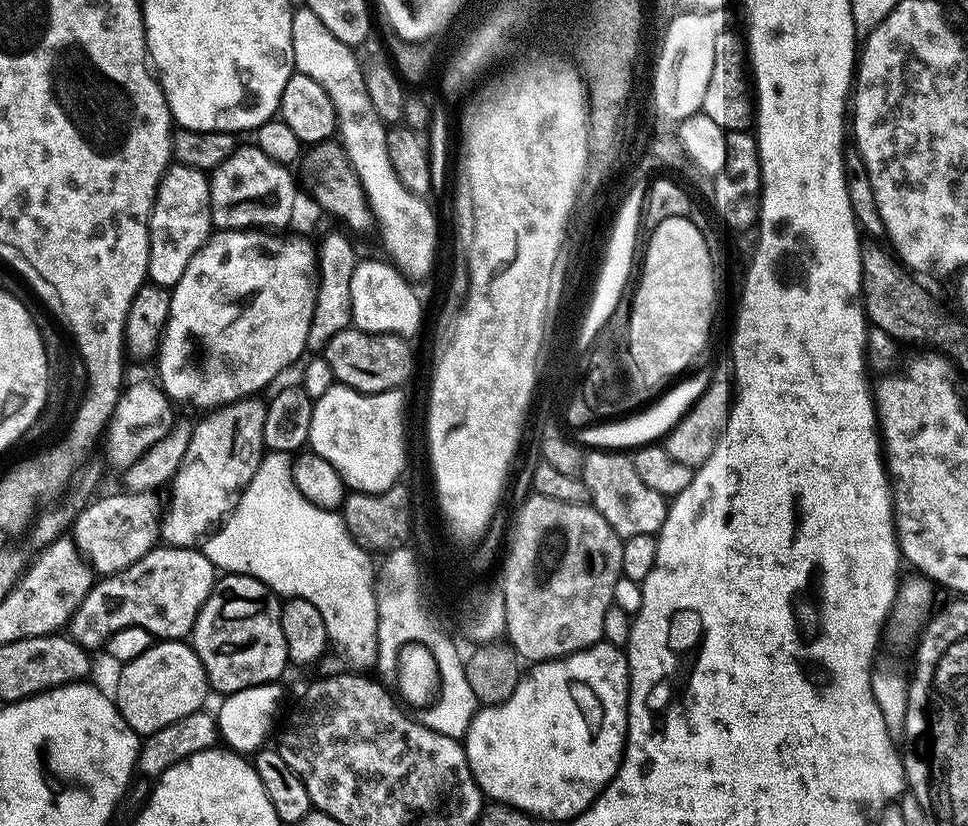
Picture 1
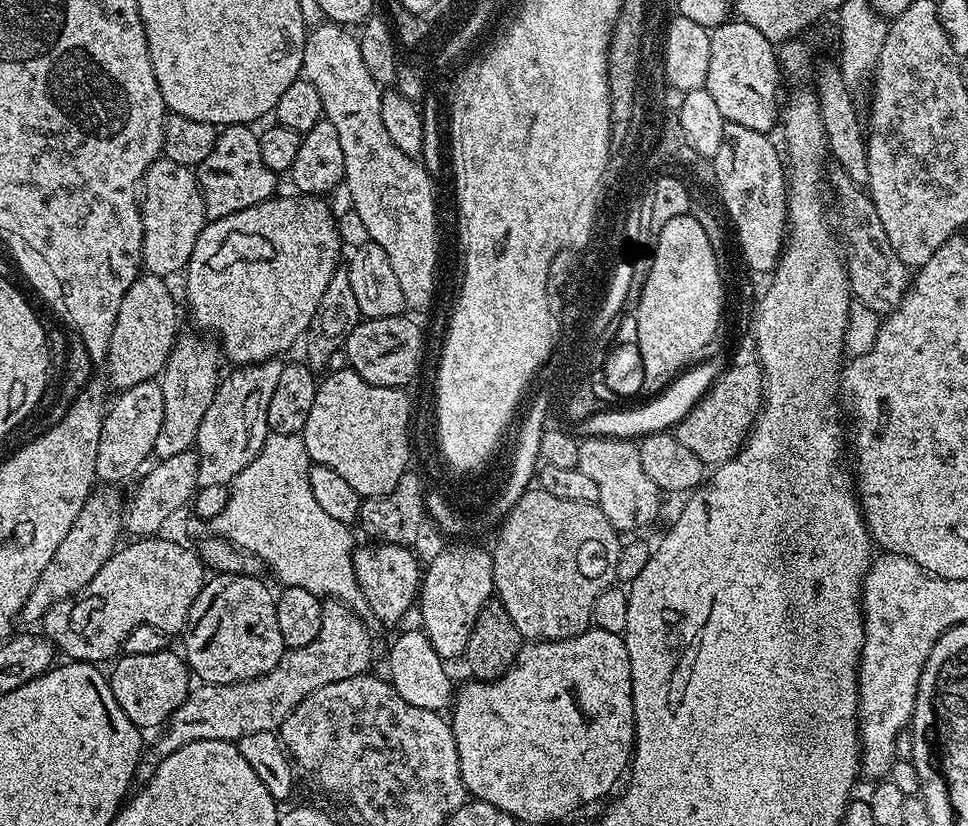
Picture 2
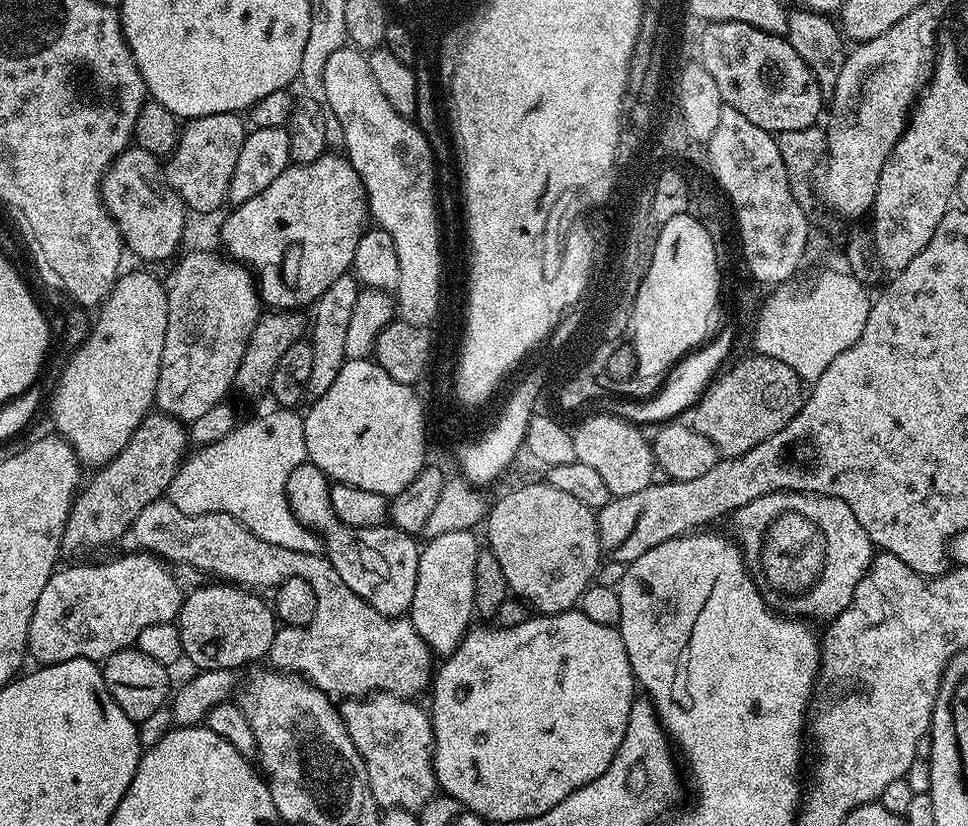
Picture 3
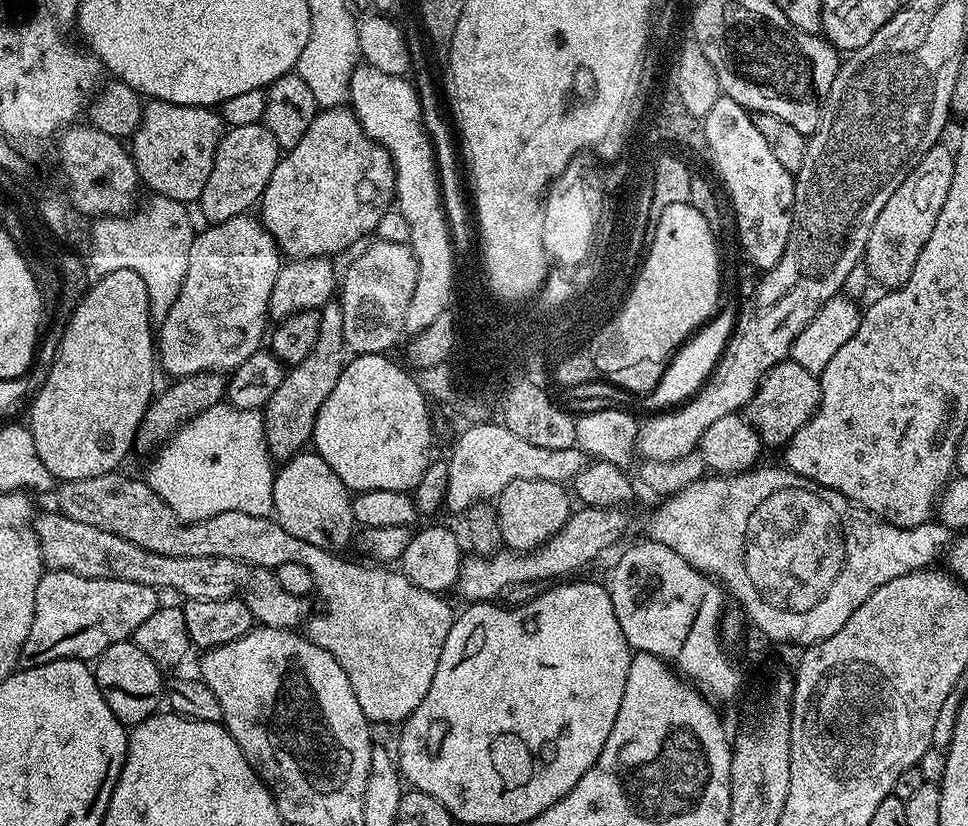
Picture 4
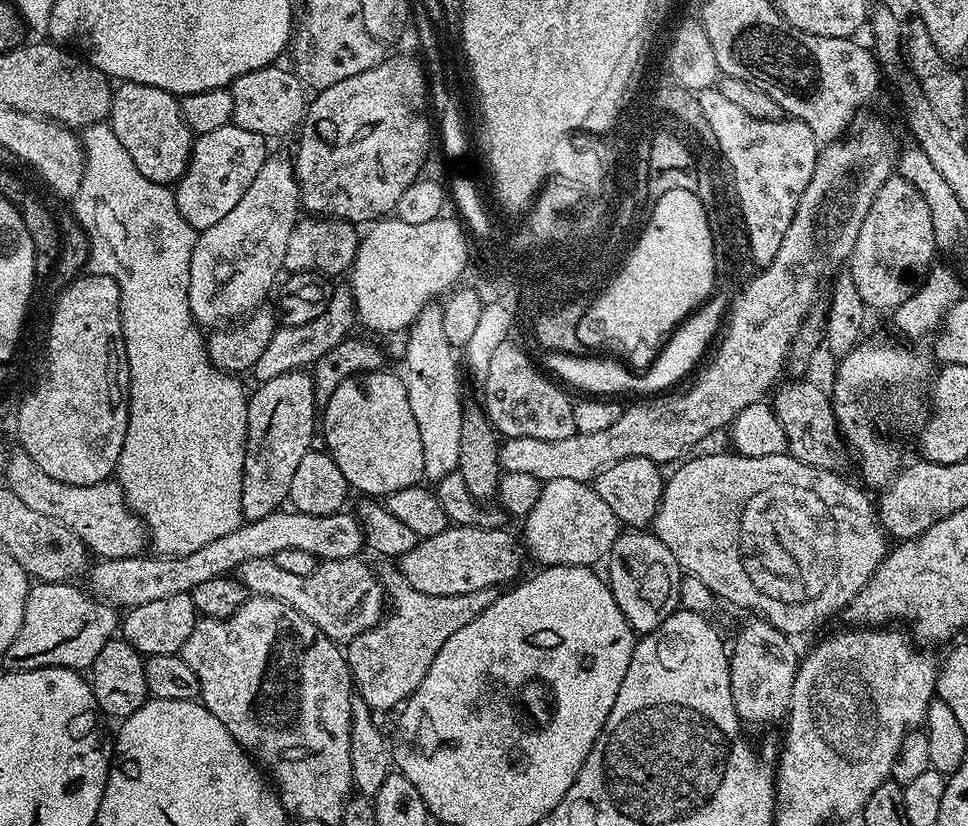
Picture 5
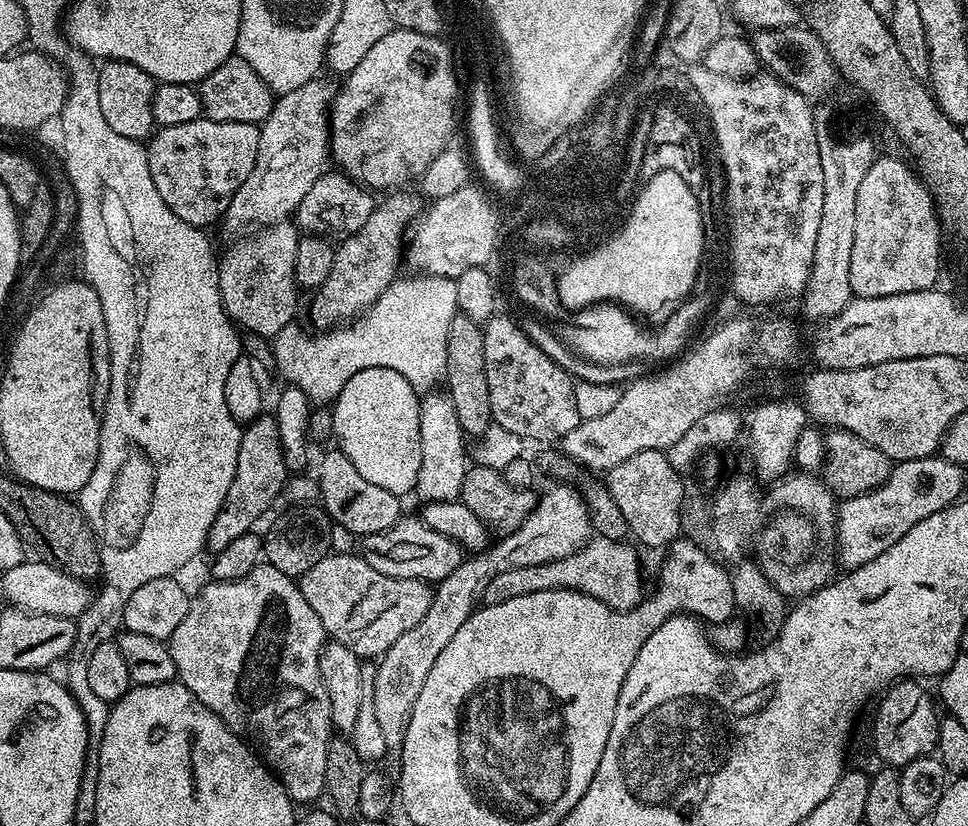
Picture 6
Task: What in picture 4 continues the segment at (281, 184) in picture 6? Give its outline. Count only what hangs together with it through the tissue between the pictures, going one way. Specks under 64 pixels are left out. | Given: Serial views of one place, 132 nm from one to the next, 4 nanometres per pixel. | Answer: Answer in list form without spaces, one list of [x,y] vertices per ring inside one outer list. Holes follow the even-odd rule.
[[[245,214],[205,229],[205,232],[197,231],[192,240],[182,290],[178,290],[174,306],[170,306],[158,326],[158,364],[172,378],[193,376],[199,372],[231,373],[232,369],[242,366],[250,354],[261,351],[263,344],[260,343],[263,340],[265,343],[266,329],[270,324],[270,290],[274,290],[274,278],[278,278],[282,253],[266,230],[264,221]]]

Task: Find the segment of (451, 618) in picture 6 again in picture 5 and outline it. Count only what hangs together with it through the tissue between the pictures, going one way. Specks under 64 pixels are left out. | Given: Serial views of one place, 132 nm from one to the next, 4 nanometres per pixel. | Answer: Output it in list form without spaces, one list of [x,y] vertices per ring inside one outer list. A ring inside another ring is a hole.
[[[554,478],[541,483],[538,502],[534,504],[534,510],[530,510],[523,517],[524,536],[522,544],[527,555],[537,560],[537,565],[553,568],[554,566],[596,566],[603,561],[612,551],[614,542],[620,536],[622,523],[614,512],[602,502],[591,483],[575,480],[574,478]]]

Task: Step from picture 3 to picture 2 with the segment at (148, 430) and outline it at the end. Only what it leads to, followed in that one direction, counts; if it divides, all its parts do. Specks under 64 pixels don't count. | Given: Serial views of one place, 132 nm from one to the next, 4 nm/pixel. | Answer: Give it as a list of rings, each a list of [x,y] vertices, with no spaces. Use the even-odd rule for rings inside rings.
[[[115,487],[101,488],[101,492],[100,489],[93,491],[88,497],[78,518],[74,518],[74,526],[70,526],[66,538],[62,538],[58,550],[54,550],[54,558],[50,558],[46,570],[42,570],[38,582],[34,582],[34,590],[30,590],[30,598],[26,598],[20,611],[21,621],[25,620],[28,624],[39,625],[44,619],[46,610],[50,610],[54,602],[62,602],[62,598],[68,598],[78,590],[82,590],[82,586],[86,586],[90,578],[94,578],[94,574],[98,574],[98,570],[106,566],[106,562],[121,543],[125,501],[122,496],[120,500],[119,494],[115,492],[117,490]]]

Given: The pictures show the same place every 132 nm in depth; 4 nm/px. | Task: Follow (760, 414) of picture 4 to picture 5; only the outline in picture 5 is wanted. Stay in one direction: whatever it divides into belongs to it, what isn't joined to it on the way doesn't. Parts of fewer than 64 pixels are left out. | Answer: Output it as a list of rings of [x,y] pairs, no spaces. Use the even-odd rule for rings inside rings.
[[[800,378],[788,384],[780,393],[775,393],[774,409],[776,419],[782,424],[789,440],[787,455],[798,462],[809,464],[815,468],[843,469],[843,452],[846,452],[845,439],[836,420],[836,411],[832,405],[832,397],[818,386],[811,384],[806,378]]]

